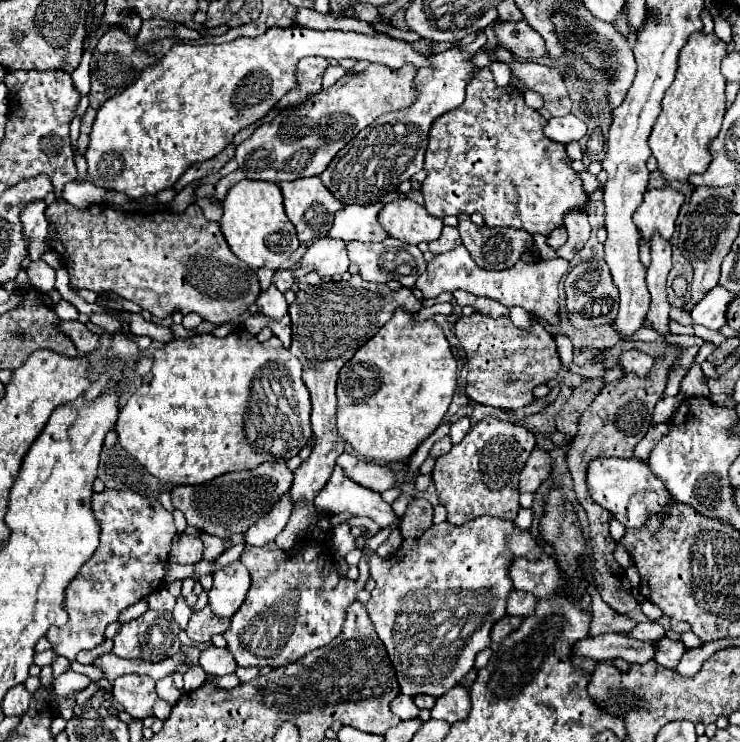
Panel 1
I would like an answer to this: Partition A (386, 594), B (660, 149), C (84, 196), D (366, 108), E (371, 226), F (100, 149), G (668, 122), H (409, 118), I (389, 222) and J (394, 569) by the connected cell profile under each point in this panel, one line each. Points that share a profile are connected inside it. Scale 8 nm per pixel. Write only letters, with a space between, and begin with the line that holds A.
A J
B G
C
D
E
F
H
I

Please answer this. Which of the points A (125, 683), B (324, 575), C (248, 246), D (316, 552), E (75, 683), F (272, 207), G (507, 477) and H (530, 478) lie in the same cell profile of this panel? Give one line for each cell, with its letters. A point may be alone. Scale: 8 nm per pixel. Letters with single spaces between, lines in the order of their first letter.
A
B D
C F
E
G
H

